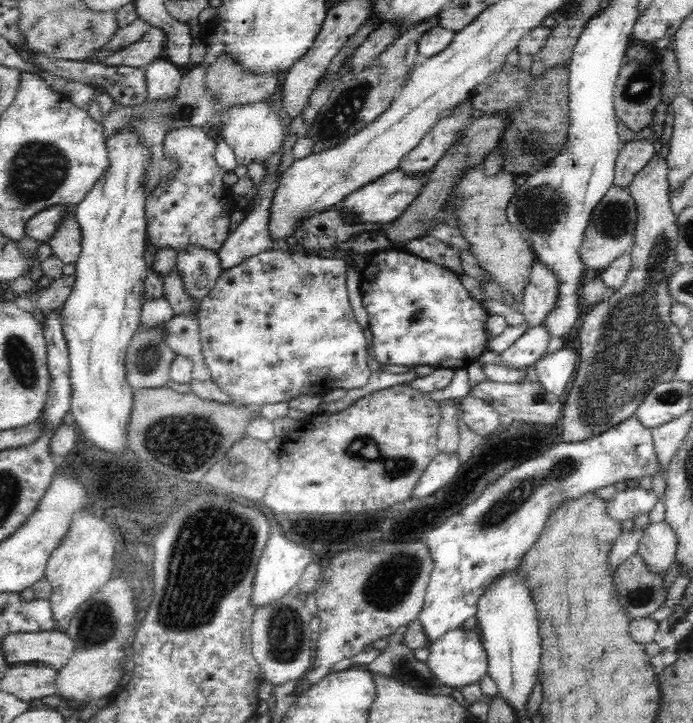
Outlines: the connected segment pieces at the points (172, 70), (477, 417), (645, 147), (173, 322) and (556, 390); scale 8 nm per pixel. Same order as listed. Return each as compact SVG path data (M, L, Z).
M156 59L145 68L147 100L171 100L178 95L183 73L168 59Z
M464 398L460 404L463 406L463 418L469 430L482 437L497 432L502 424L499 412L488 401L480 398Z
M650 139L624 142L616 160L614 185L628 188L636 171L644 167L654 153L654 143Z
M192 309L190 312L175 313L164 324L163 339L172 352L192 359L192 377L198 380L209 379L208 369L201 355L199 318L196 311Z
M566 347L543 356L543 359L537 362L539 383L548 392L555 394L560 399L566 390L568 380L576 372L577 362L578 355L576 352Z

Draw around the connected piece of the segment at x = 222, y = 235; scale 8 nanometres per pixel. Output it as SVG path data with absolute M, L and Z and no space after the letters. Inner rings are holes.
M202 125L172 128L170 132L164 134L164 139L161 140L162 144L157 152L161 156L168 157L173 164L177 164L177 171L174 171L165 183L152 188L152 192L147 196L145 202L146 236L150 245L159 249L172 248L178 253L186 248L194 248L194 246L217 252L224 244L228 236L230 215L237 207L235 200L231 199L233 197L231 188L224 183L226 169L220 167L215 159L217 139L214 135L205 132Z

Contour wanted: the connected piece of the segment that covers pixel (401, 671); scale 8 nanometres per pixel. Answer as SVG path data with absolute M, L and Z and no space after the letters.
M406 626L397 628L389 640L389 645L382 650L368 666L368 672L384 674L390 678L396 678L402 684L411 686L420 694L440 696L450 694L453 690L438 683L436 678L428 671L425 663L413 659L412 649L406 648L401 643Z

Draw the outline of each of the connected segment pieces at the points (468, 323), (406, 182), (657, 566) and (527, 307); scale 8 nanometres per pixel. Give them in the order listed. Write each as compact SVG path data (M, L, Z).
M387 248L370 254L360 275L363 306L372 334L370 350L374 351L373 358L378 364L393 364L395 367L431 364L436 369L466 369L488 349L489 313L482 303L470 296L455 272L406 250Z
M394 169L377 178L375 182L364 186L348 196L338 206L350 223L385 223L392 222L400 216L409 204L419 196L428 183L428 174L406 175L400 169Z
M664 521L650 523L642 533L636 555L642 558L650 573L665 576L668 568L675 564L676 534Z
M534 261L528 280L522 289L522 310L526 328L530 331L541 326L544 315L552 310L557 297L557 282L550 269Z

